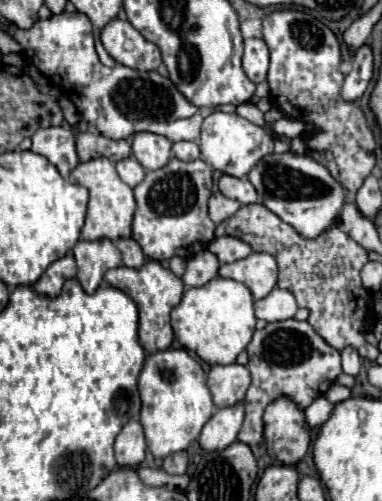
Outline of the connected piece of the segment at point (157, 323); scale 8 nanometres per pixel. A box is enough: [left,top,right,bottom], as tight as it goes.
[105,260,185,354]

